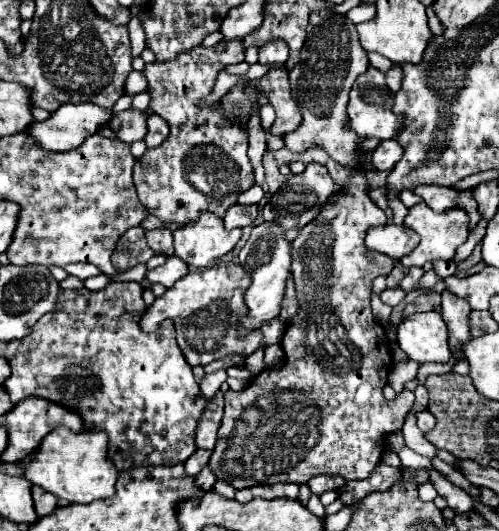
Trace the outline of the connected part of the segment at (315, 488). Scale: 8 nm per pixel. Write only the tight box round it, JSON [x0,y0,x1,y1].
[307,476,345,496]

